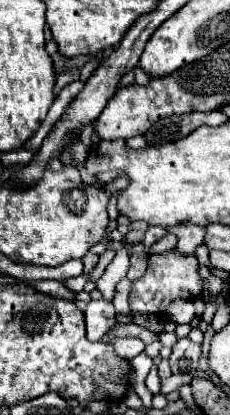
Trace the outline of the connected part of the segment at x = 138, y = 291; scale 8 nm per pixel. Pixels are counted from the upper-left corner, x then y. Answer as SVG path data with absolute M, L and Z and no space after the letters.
M168 250L164 254L152 254L148 258L148 270L146 274L132 282L130 290L130 300L132 300L132 310L140 314L162 314L166 312L166 306L176 300L176 298L196 298L204 290L204 282L198 272L200 264L196 256L180 254L178 250Z

